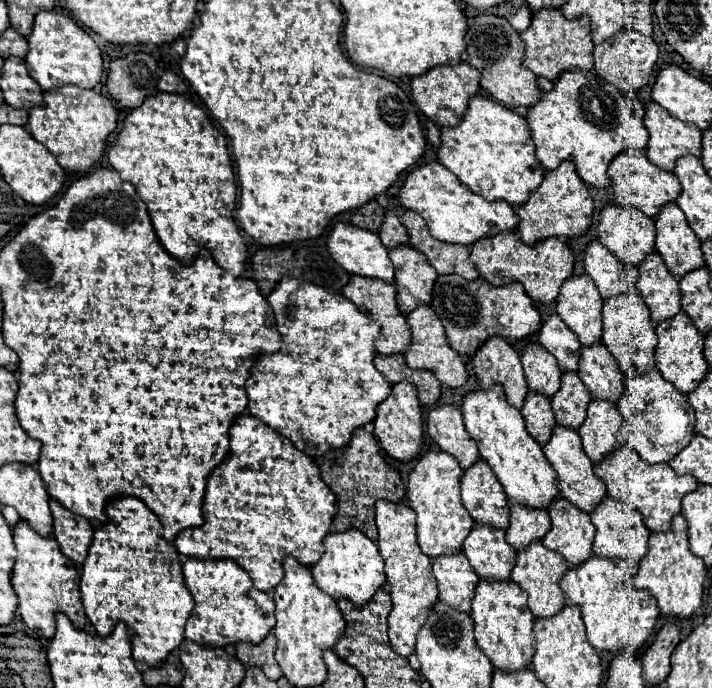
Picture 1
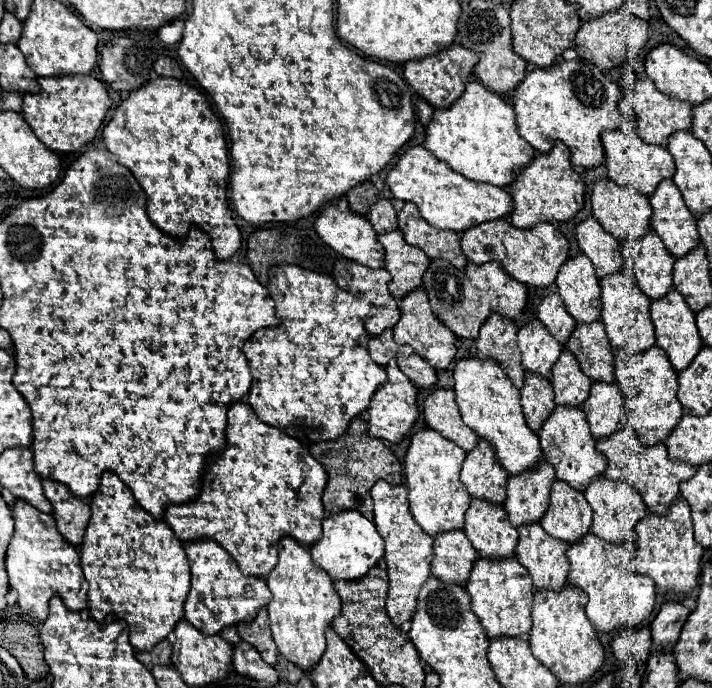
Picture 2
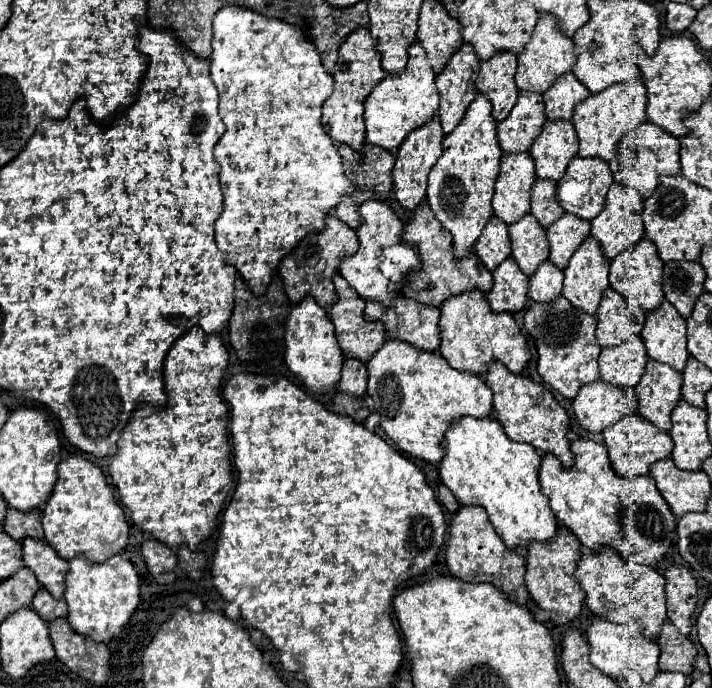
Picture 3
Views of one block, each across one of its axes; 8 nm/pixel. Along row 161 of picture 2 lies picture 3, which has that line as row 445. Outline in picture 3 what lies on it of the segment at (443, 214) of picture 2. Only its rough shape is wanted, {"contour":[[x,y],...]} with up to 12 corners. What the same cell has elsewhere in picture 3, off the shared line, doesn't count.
{"contour":[[398,338],[366,366],[380,426],[430,464],[454,418],[492,412],[480,376]]}

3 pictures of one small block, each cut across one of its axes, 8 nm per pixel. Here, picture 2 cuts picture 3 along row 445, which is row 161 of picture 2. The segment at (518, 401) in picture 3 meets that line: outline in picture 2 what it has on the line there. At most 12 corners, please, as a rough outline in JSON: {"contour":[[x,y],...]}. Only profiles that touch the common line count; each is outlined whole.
{"contour":[[558,142],[518,172],[512,226],[572,220],[582,176]]}

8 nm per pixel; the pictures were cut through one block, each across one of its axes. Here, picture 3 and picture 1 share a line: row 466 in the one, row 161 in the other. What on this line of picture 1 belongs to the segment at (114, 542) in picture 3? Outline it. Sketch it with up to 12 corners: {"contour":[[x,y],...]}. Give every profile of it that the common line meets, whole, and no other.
{"contour":[[62,86],[30,110],[30,134],[62,168],[102,158],[118,112],[94,90]]}

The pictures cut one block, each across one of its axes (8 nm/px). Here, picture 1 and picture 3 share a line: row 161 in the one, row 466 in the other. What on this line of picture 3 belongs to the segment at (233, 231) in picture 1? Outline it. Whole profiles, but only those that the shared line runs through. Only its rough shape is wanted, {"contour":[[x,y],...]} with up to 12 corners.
{"contour":[[190,328],[166,406],[138,404],[110,462],[152,538],[190,550],[232,488],[228,352]]}

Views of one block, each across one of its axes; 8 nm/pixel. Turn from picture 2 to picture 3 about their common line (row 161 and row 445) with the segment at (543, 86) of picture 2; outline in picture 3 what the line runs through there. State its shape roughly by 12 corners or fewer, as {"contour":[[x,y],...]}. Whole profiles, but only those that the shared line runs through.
{"contour":[[604,444],[544,454],[540,486],[590,550],[656,564],[676,520],[652,476],[626,480]]}

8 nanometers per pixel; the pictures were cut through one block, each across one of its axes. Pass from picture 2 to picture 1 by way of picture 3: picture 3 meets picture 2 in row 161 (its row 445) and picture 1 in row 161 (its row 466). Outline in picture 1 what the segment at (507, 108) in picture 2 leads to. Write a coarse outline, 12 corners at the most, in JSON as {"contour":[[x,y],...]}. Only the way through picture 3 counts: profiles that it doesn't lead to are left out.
{"contour":[[474,96],[438,162],[486,200],[544,180],[528,122]]}

